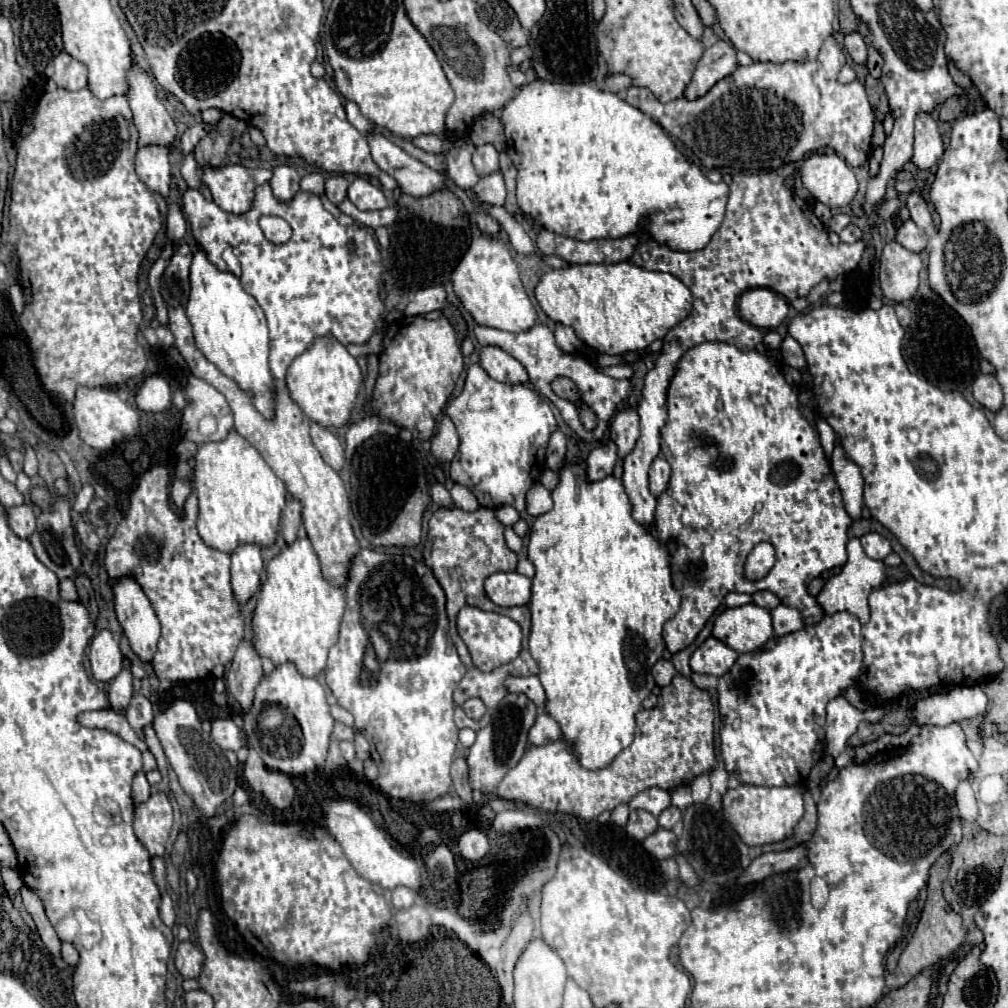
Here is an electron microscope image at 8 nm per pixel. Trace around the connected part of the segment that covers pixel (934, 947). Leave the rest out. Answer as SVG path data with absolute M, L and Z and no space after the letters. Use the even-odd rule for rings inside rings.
M944 855L942 859L938 859L932 869L930 869L930 879L928 879L928 899L926 899L926 905L922 909L922 915L920 915L920 921L918 921L918 927L912 935L912 939L908 941L906 949L902 951L900 955L900 961L898 961L898 967L894 969L894 973L886 973L886 987L888 989L898 989L902 985L906 985L914 975L918 975L922 969L926 967L932 967L934 963L938 963L942 957L948 957L952 955L958 945L966 939L966 931L962 929L962 919L958 913L954 913L950 909L950 905L944 901L942 897L942 883L948 875L948 855Z

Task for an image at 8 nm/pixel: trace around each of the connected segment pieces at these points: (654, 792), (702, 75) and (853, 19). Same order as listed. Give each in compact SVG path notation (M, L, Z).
M652 787L652 789L646 789L646 791L638 793L628 803L628 807L630 807L630 811L644 809L644 811L650 811L654 817L658 817L666 807L670 807L670 793L660 789L660 787Z
M716 41L710 49L704 51L702 59L698 61L690 85L684 89L684 99L694 101L704 97L720 79L728 77L738 69L736 51L730 41Z
M840 5L840 29L842 33L848 33L848 31L856 31L858 27L858 17L854 15L852 7L850 5Z

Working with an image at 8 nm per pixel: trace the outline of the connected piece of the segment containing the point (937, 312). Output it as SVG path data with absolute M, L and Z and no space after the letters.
M922 251L922 271L920 271L920 289L912 299L912 325L908 327L908 339L902 343L902 355L912 373L926 379L944 391L966 391L972 385L976 373L980 373L978 351L970 329L958 313L954 313L928 285L928 253Z

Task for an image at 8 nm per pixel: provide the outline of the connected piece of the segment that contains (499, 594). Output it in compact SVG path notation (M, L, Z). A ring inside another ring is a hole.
M492 573L486 577L484 589L498 607L520 607L530 603L530 579L520 573Z

